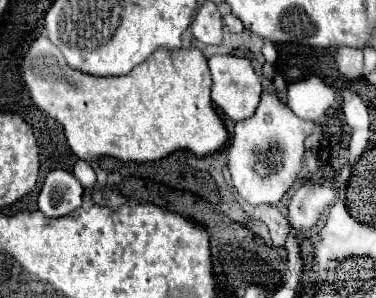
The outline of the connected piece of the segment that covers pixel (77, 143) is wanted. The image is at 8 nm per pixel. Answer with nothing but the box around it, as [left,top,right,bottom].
[21,36,227,162]

